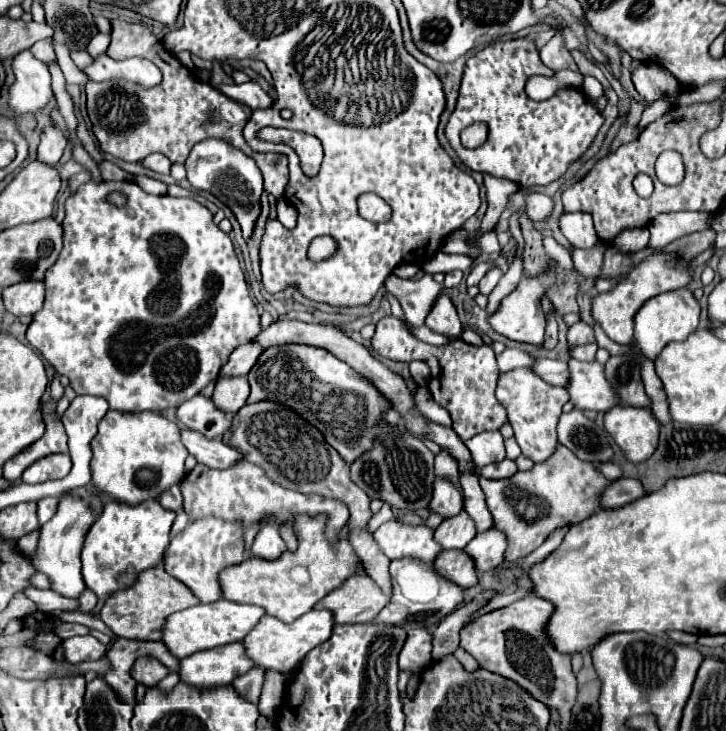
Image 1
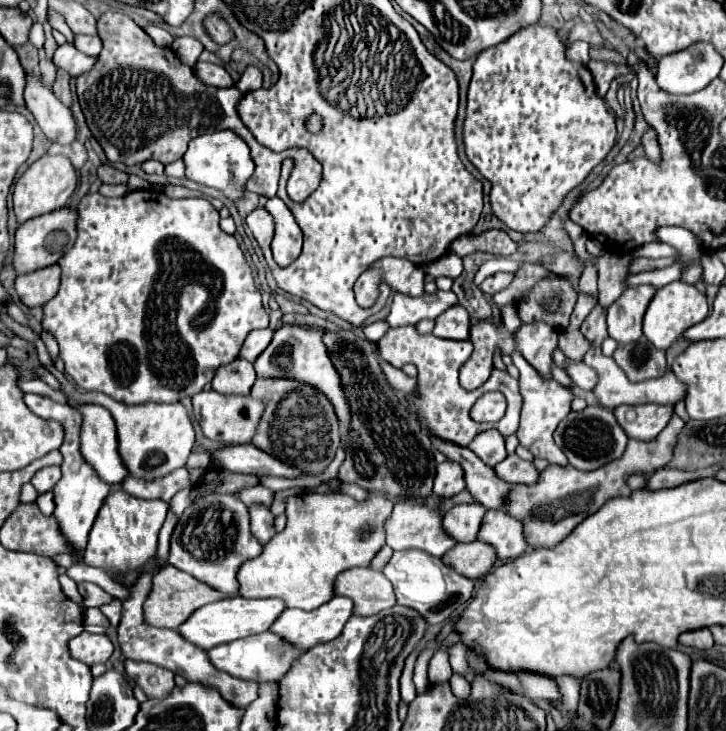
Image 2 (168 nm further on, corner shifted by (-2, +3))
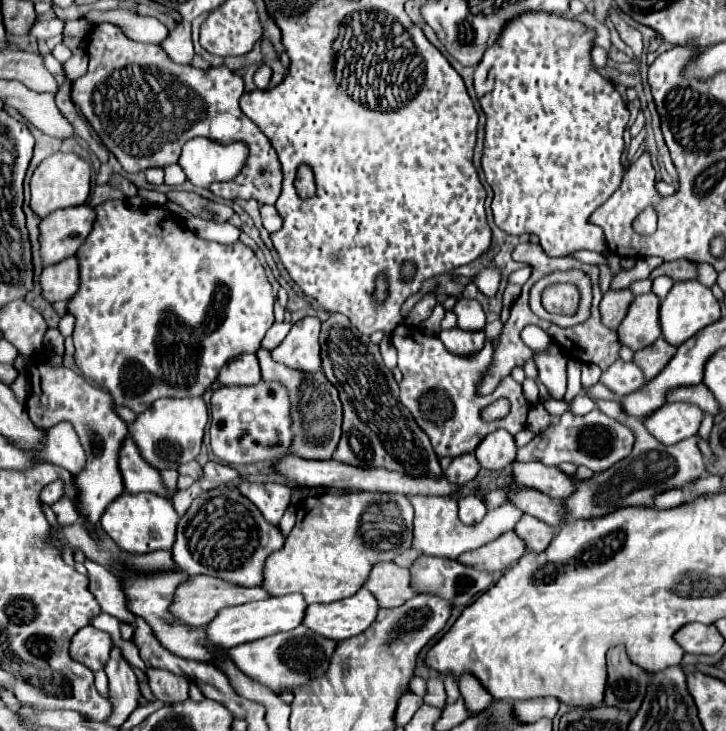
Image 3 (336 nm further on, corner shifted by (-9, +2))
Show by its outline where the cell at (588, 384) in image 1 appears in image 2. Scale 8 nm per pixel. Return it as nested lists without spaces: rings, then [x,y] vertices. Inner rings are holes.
[[[589,348],[583,362],[591,368],[595,368],[599,372],[599,384],[593,388],[593,394],[597,396],[601,406],[607,406],[609,410],[621,406],[621,404],[647,404],[647,402],[657,402],[657,404],[677,404],[685,400],[685,384],[681,380],[677,380],[677,376],[669,370],[665,372],[661,378],[651,378],[651,380],[643,380],[643,382],[629,382],[625,372],[619,370],[619,366],[615,364],[613,358],[607,358],[601,354],[601,348]]]

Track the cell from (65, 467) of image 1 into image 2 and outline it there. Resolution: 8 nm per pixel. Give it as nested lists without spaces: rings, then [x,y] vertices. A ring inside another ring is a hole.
[[[43,468],[33,476],[31,484],[37,488],[39,494],[43,494],[43,492],[53,490],[53,486],[59,482],[59,478],[61,478],[61,470],[59,468]]]

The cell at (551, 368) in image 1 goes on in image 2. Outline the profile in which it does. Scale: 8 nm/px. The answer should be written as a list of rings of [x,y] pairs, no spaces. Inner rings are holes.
[[[567,362],[567,374],[573,378],[573,384],[583,388],[583,390],[593,390],[597,384],[597,372],[593,368],[589,368],[585,362]]]

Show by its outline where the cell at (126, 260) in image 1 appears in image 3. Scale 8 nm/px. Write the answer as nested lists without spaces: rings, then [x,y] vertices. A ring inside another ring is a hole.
[[[110,199],[94,207],[96,211],[96,221],[94,227],[84,241],[84,245],[78,249],[76,259],[78,259],[78,269],[80,269],[80,289],[74,293],[74,297],[68,301],[68,313],[74,315],[76,325],[74,325],[74,361],[76,367],[82,371],[82,375],[94,383],[104,387],[116,405],[126,405],[134,413],[142,413],[146,407],[150,407],[152,401],[160,397],[200,397],[218,377],[218,371],[230,363],[234,357],[242,353],[256,353],[260,347],[262,337],[274,323],[274,293],[272,287],[266,279],[264,267],[260,265],[258,257],[254,251],[236,241],[232,245],[222,245],[216,241],[206,241],[198,237],[194,231],[190,231],[176,215],[172,215],[168,209],[160,205],[148,205],[144,209],[132,209],[128,201],[124,199]]]

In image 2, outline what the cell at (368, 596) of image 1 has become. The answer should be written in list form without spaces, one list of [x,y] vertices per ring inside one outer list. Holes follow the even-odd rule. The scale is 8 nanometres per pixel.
[[[361,566],[349,568],[337,576],[335,594],[337,596],[349,596],[355,602],[355,614],[359,614],[359,616],[371,616],[371,614],[377,614],[377,612],[397,604],[395,592],[391,588],[391,582],[385,578],[385,574],[377,572],[373,568],[361,568]]]

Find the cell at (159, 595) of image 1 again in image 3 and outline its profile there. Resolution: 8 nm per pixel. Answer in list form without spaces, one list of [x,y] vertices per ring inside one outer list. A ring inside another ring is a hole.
[[[192,575],[186,581],[182,581],[182,585],[174,591],[174,601],[170,603],[170,613],[174,613],[174,617],[178,621],[182,621],[190,627],[204,627],[224,607],[260,601],[260,599],[266,599],[266,597],[268,597],[268,593],[262,587],[238,587],[238,585],[226,583],[222,579],[210,577],[210,575]]]

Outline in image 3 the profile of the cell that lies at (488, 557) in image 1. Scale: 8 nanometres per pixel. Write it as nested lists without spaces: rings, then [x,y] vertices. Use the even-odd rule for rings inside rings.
[[[522,515],[522,519],[514,527],[514,533],[524,541],[526,551],[536,551],[536,553],[544,551],[554,537],[550,525],[538,521],[530,515]]]

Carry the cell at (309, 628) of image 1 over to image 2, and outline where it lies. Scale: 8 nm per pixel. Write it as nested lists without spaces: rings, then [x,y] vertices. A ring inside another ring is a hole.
[[[335,596],[327,604],[309,612],[287,608],[287,612],[279,616],[271,630],[283,636],[287,642],[309,650],[315,644],[323,644],[339,636],[351,614],[353,600],[347,596]]]

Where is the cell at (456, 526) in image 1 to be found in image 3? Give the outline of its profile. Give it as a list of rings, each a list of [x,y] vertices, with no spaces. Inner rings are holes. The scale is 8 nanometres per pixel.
[[[470,495],[470,497],[462,497],[458,501],[460,505],[460,521],[466,523],[466,525],[476,525],[484,519],[486,515],[486,505],[482,503],[480,497],[476,495]]]

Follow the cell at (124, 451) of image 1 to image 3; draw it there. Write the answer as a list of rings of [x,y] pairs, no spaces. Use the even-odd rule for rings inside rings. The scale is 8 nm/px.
[[[200,397],[158,399],[144,413],[136,415],[136,419],[128,425],[128,431],[134,443],[138,445],[142,457],[146,457],[146,463],[154,465],[158,471],[164,471],[164,469],[178,469],[180,465],[196,459],[202,447],[206,421],[208,413]]]

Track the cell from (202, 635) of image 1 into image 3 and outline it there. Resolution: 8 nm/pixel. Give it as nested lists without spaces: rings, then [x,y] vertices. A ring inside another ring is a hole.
[[[300,593],[268,597],[264,601],[244,603],[240,607],[226,607],[226,609],[222,609],[222,613],[218,613],[214,617],[214,621],[210,621],[210,625],[206,625],[206,637],[214,645],[230,649],[230,647],[236,647],[236,645],[242,645],[248,641],[256,641],[256,639],[298,627],[304,617],[304,609],[306,609],[306,603]]]

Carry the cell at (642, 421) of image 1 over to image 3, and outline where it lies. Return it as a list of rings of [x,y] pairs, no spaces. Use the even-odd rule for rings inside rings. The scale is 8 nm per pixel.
[[[666,403],[644,417],[646,429],[664,445],[674,445],[696,435],[702,421],[702,409],[690,403]]]

